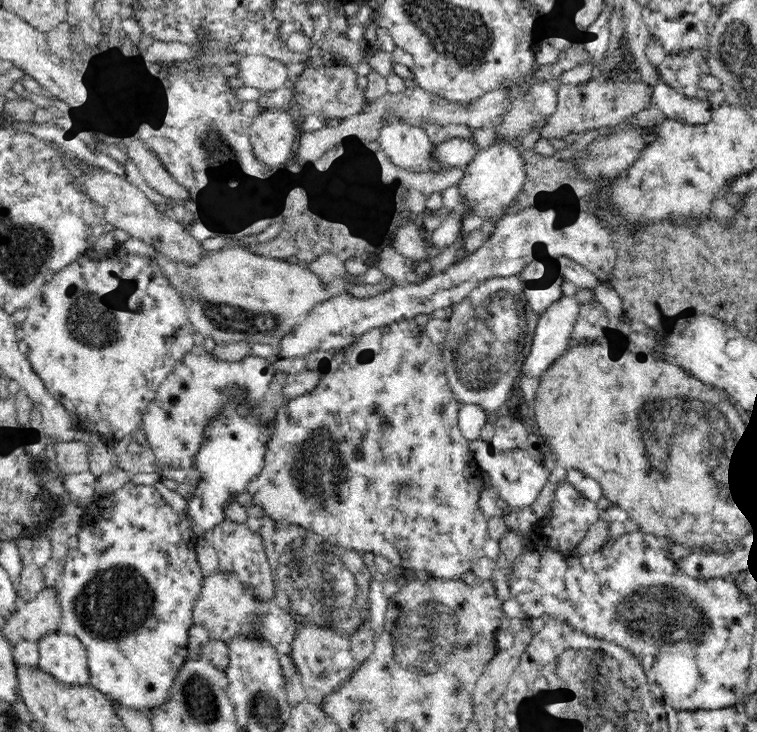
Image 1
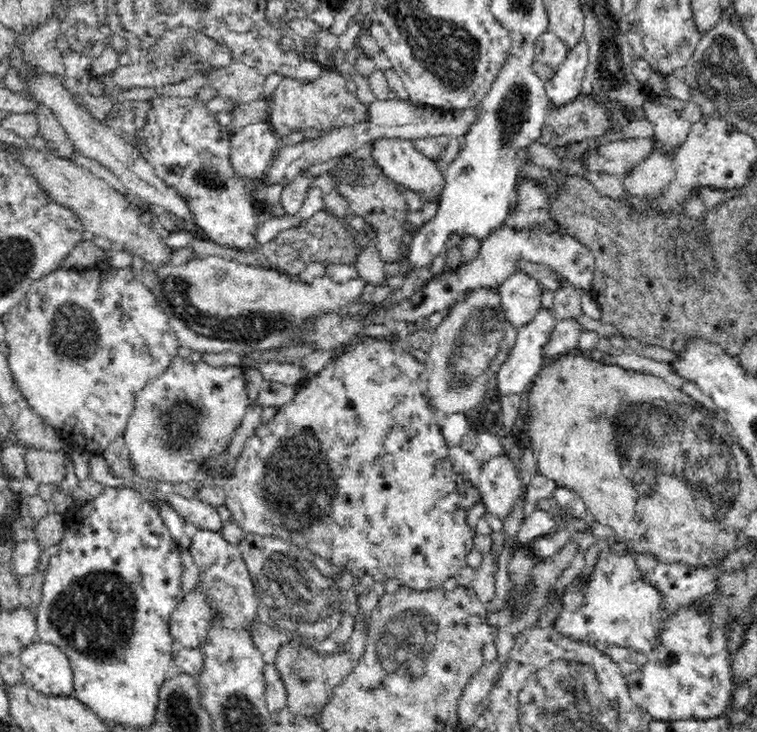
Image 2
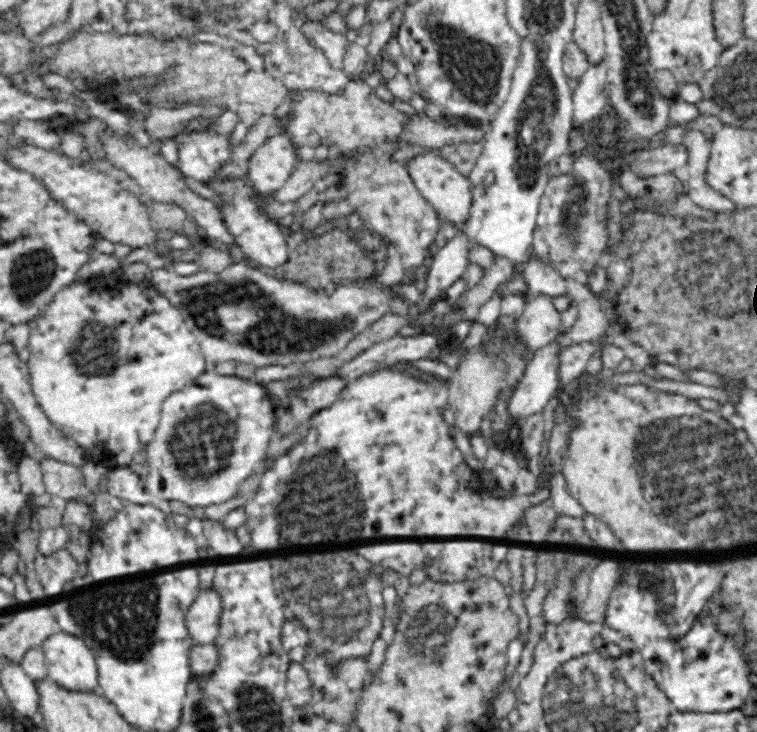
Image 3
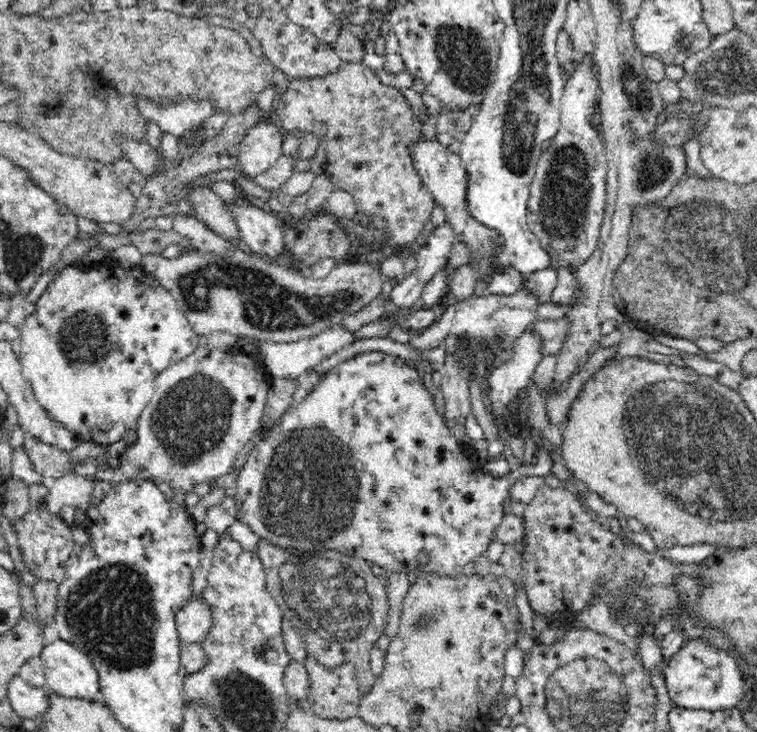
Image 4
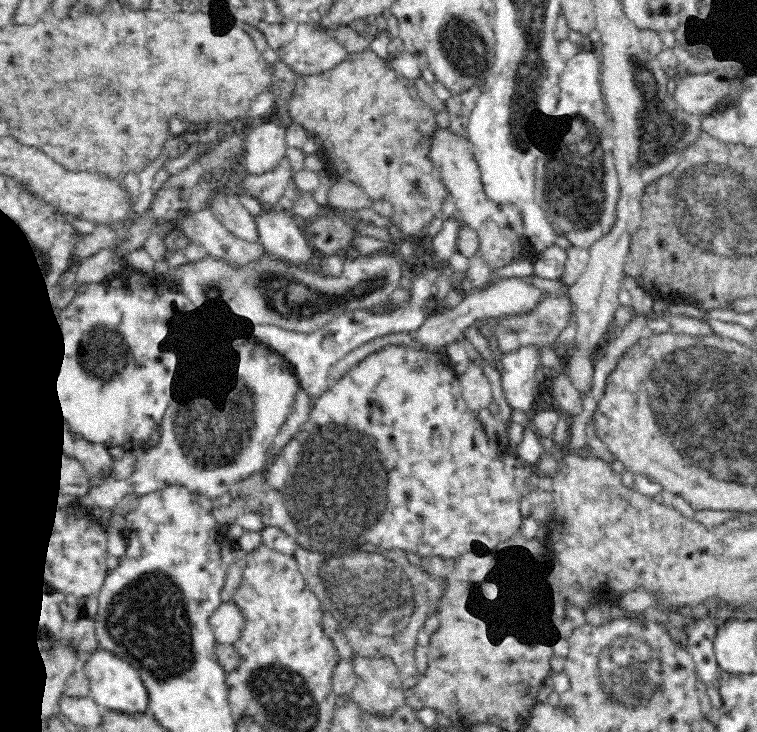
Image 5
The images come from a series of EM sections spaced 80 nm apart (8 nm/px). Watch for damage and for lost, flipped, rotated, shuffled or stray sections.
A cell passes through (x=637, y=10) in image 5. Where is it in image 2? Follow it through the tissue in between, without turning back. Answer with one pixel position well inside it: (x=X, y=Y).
(x=662, y=32)

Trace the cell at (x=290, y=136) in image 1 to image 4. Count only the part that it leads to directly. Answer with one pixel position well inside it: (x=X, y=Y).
(x=260, y=147)

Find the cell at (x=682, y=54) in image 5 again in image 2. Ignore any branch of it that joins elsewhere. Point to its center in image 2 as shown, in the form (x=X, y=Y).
(x=724, y=77)

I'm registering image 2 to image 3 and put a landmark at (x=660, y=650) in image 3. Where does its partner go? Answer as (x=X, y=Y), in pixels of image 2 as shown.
(x=638, y=661)

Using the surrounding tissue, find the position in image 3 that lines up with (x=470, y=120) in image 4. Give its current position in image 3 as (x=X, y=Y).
(x=479, y=139)

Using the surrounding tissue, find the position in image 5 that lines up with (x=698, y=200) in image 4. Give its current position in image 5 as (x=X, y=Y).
(x=708, y=166)

